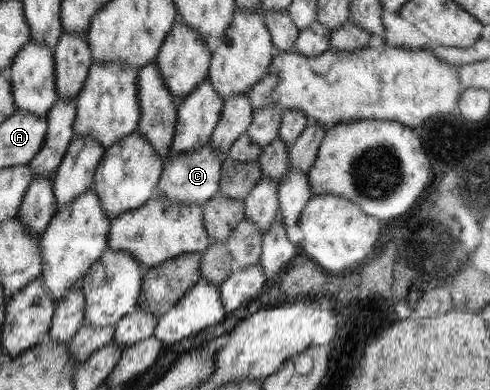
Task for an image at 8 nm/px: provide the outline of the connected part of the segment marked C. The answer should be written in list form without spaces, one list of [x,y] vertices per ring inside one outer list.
[[[208,143],[198,151],[165,159],[155,197],[163,195],[170,201],[182,205],[203,204],[219,192],[222,161],[226,158],[228,158],[228,153],[221,153]]]

